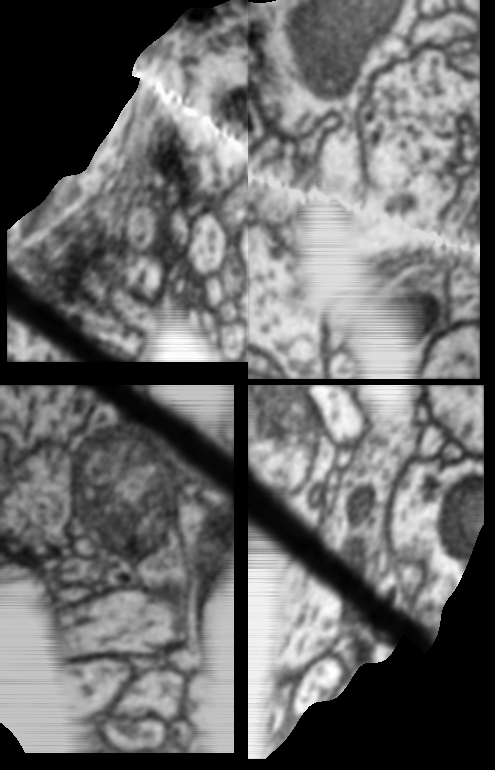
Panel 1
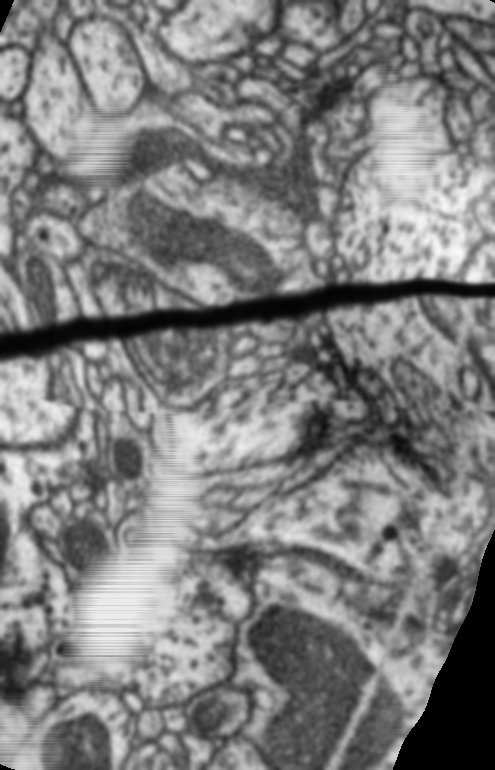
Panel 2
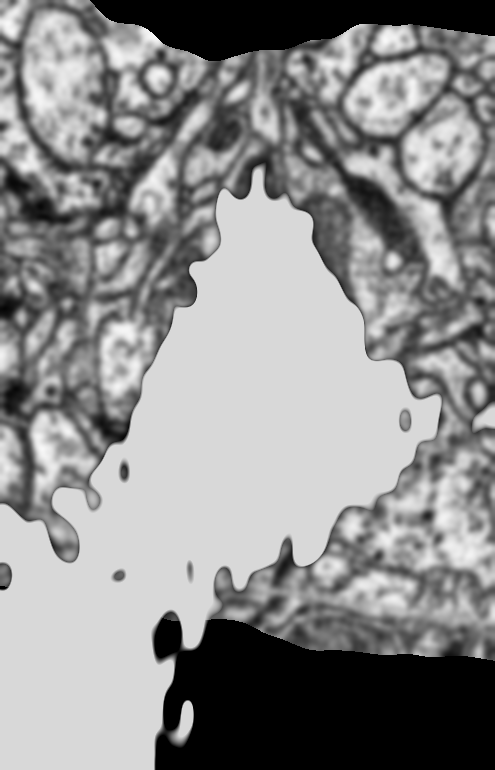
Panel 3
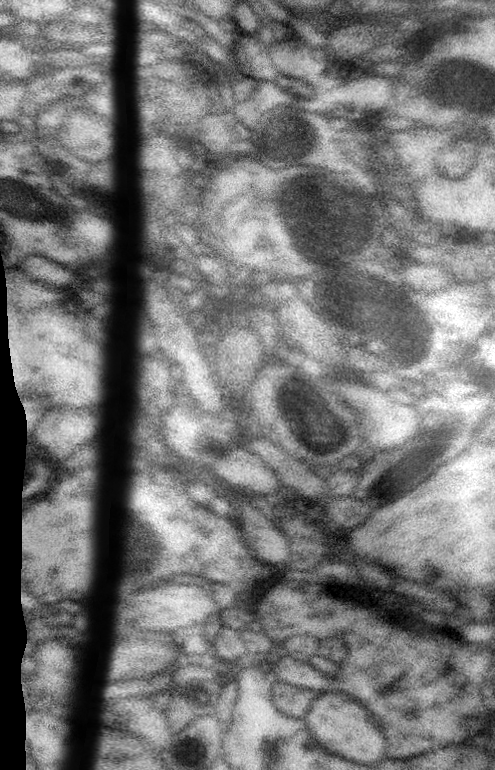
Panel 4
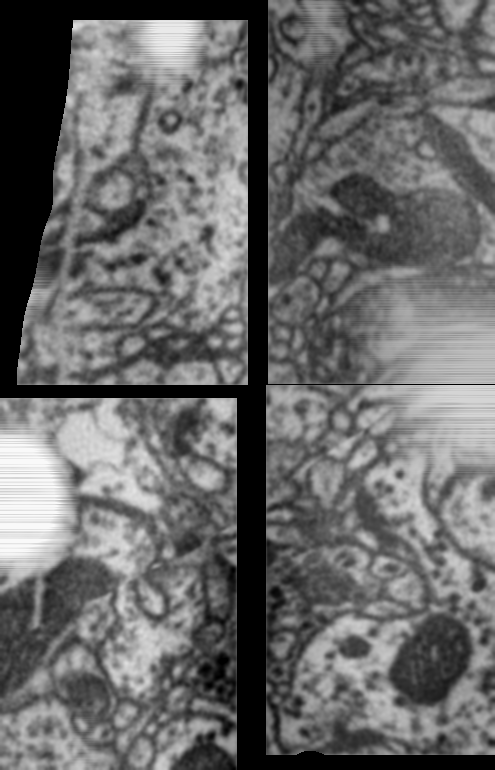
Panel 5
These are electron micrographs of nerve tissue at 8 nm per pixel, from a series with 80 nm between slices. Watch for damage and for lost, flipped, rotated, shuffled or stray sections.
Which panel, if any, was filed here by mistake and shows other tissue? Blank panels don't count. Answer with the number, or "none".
4

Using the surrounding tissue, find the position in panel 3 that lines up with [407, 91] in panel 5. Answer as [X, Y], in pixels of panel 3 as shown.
[447, 282]

